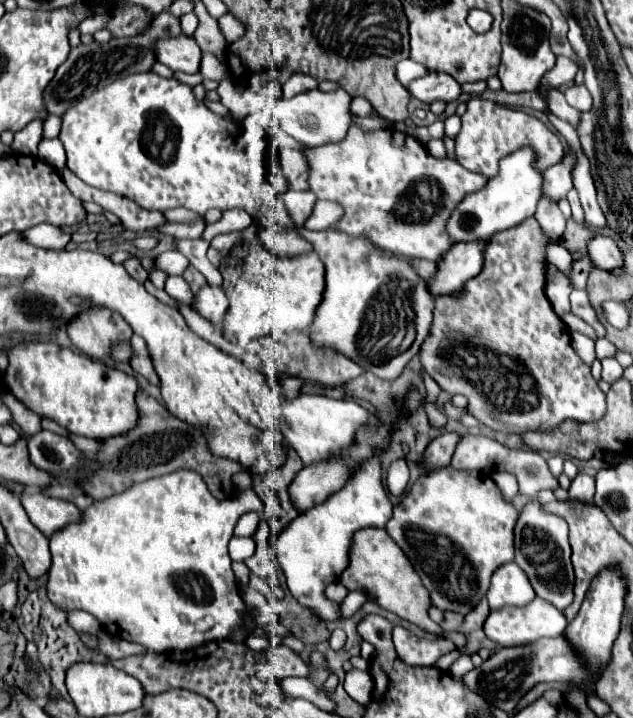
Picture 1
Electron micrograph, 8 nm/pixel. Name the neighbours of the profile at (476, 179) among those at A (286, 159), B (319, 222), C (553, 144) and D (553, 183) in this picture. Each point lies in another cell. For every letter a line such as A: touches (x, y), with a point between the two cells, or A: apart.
A: touches (307, 168)
B: touches (337, 204)
C: touches (471, 170)
D: apart

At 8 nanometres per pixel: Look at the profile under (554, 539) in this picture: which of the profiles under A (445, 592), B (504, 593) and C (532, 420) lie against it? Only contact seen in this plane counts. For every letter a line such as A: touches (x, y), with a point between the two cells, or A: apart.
A: touches (513, 536)
B: touches (526, 575)
C: apart

